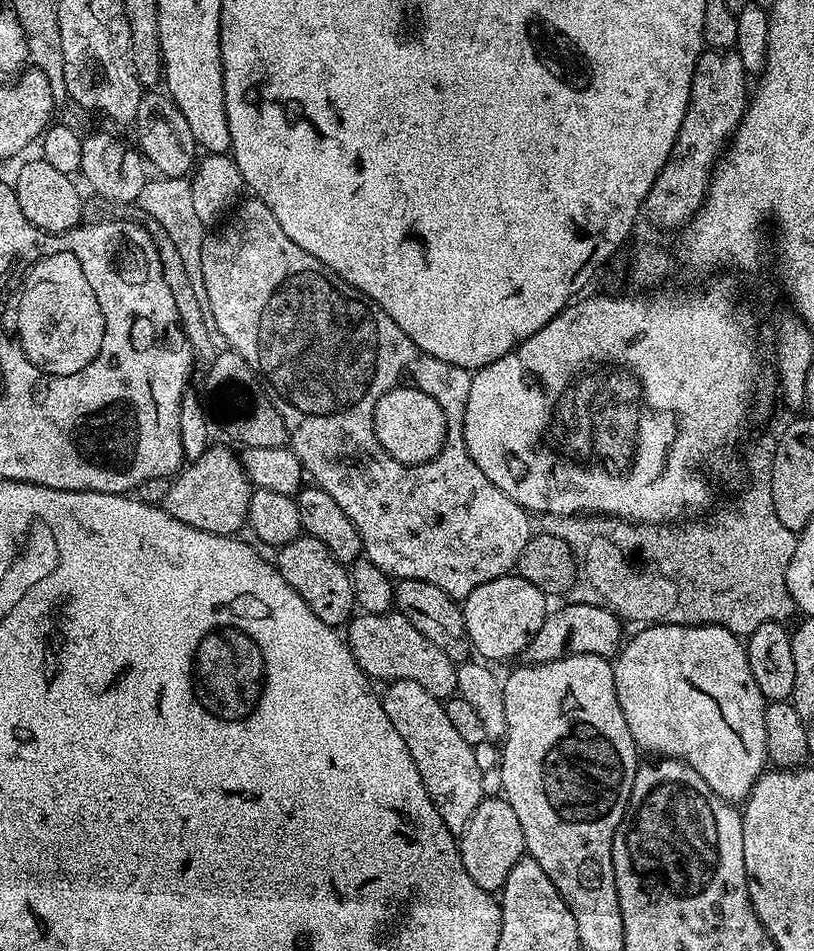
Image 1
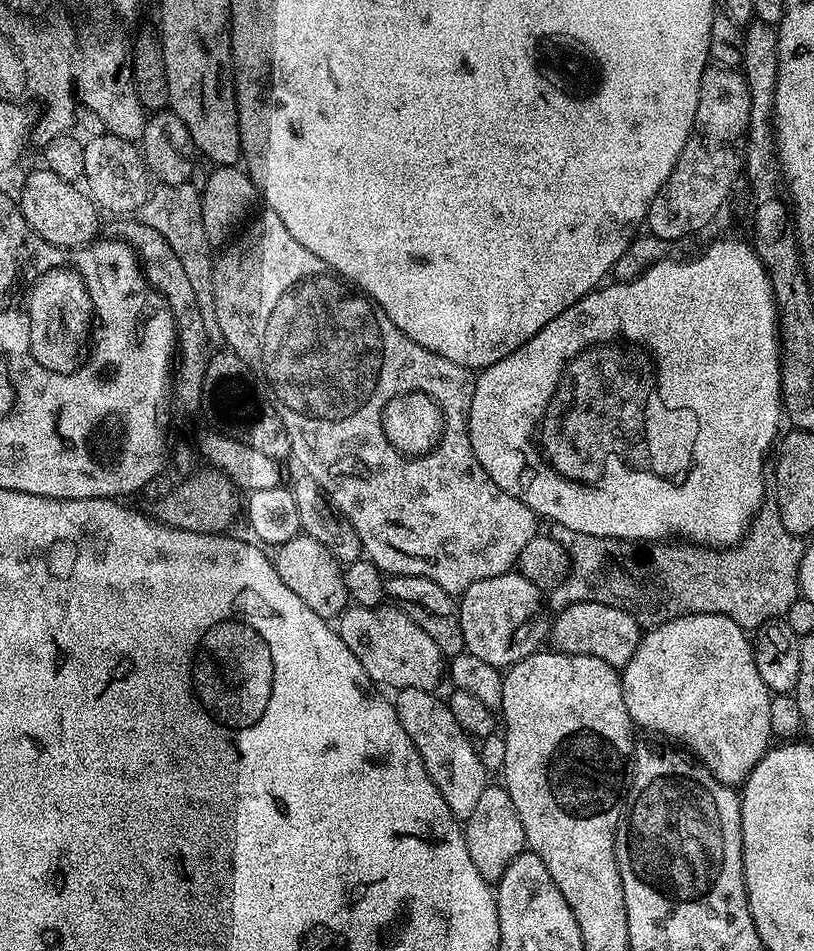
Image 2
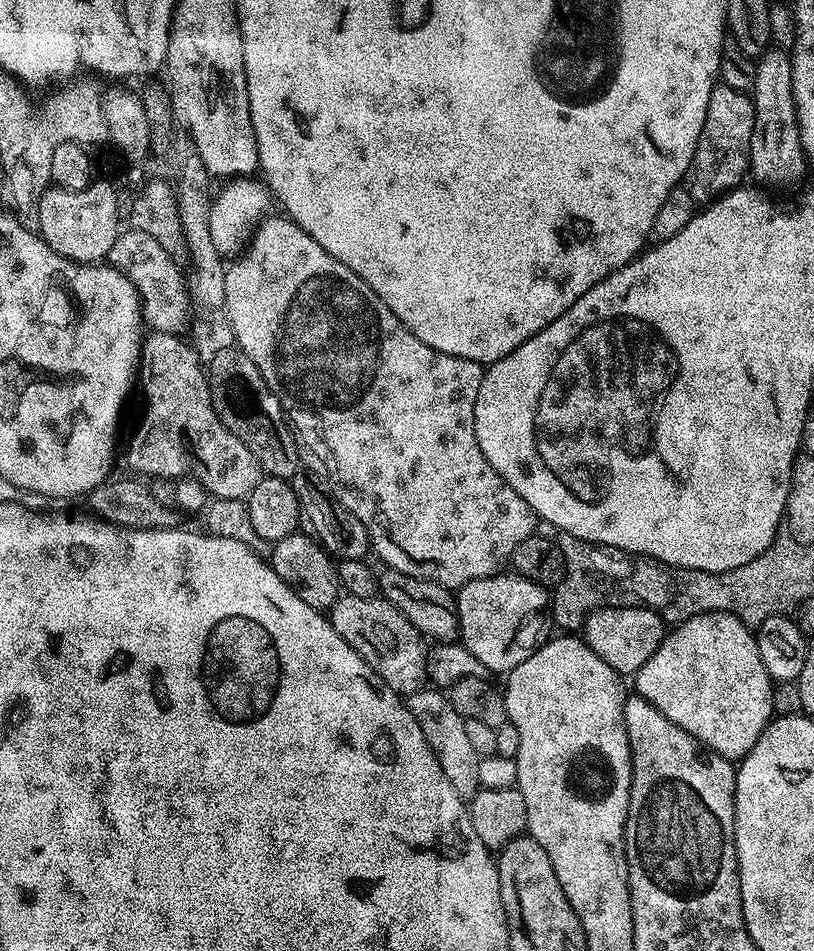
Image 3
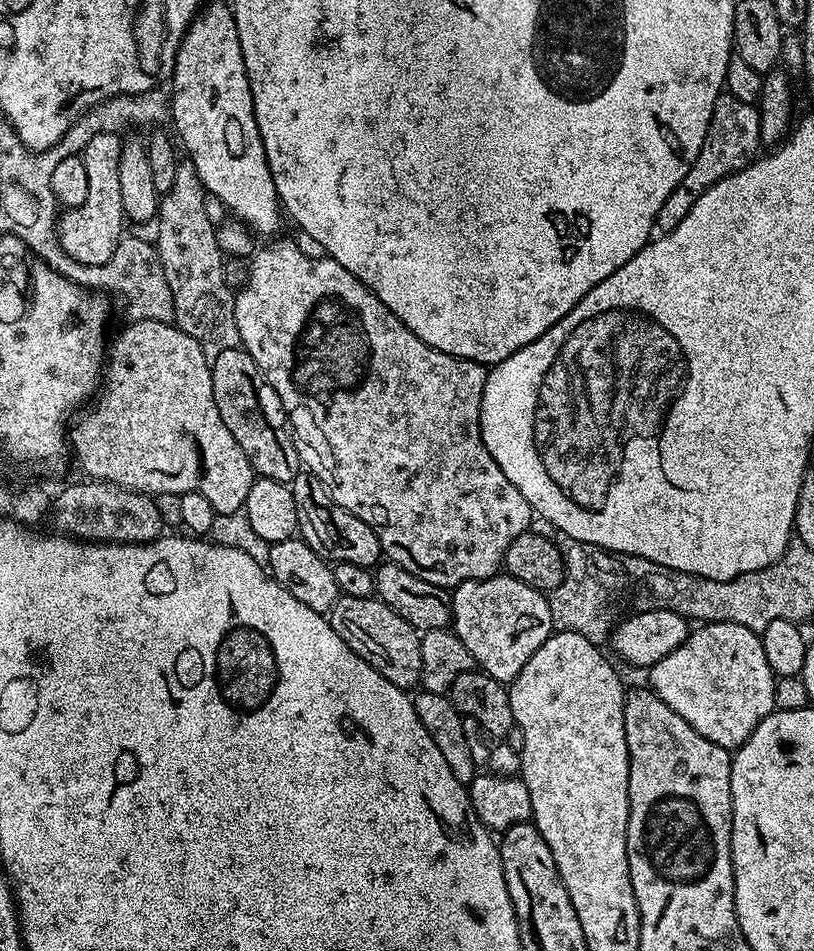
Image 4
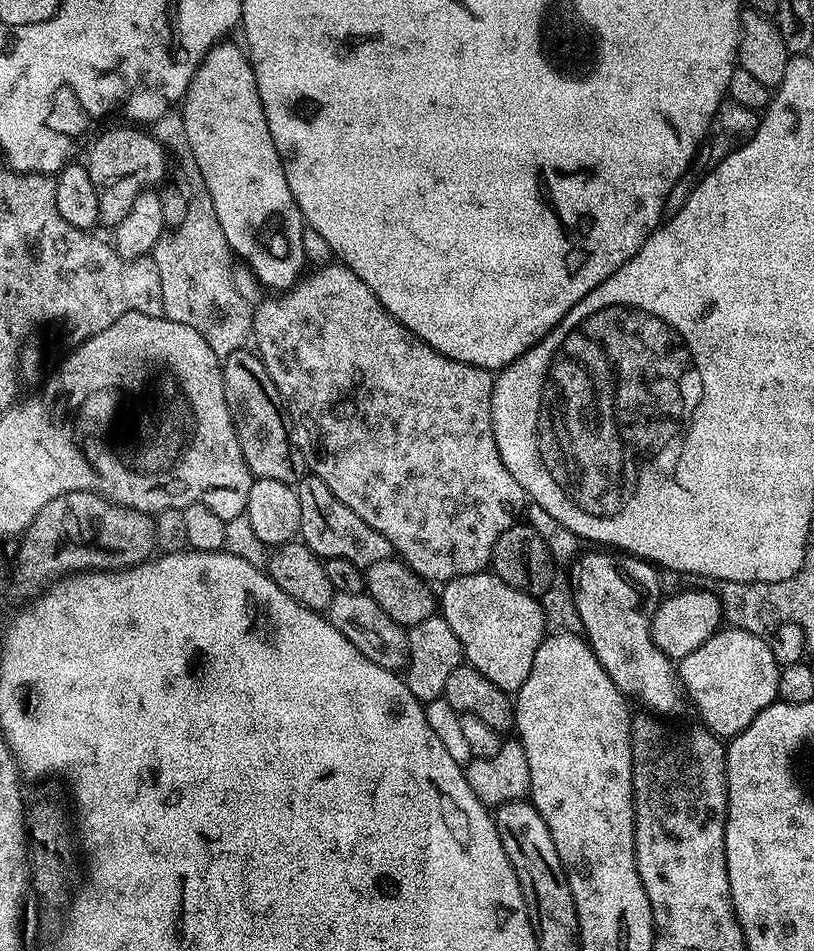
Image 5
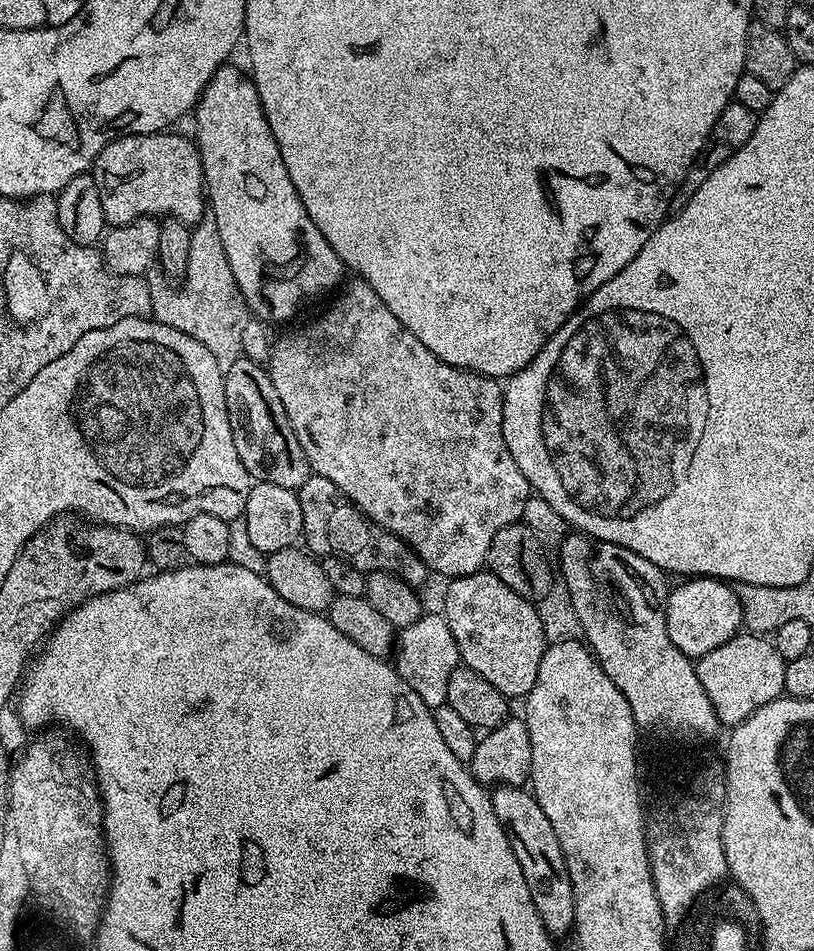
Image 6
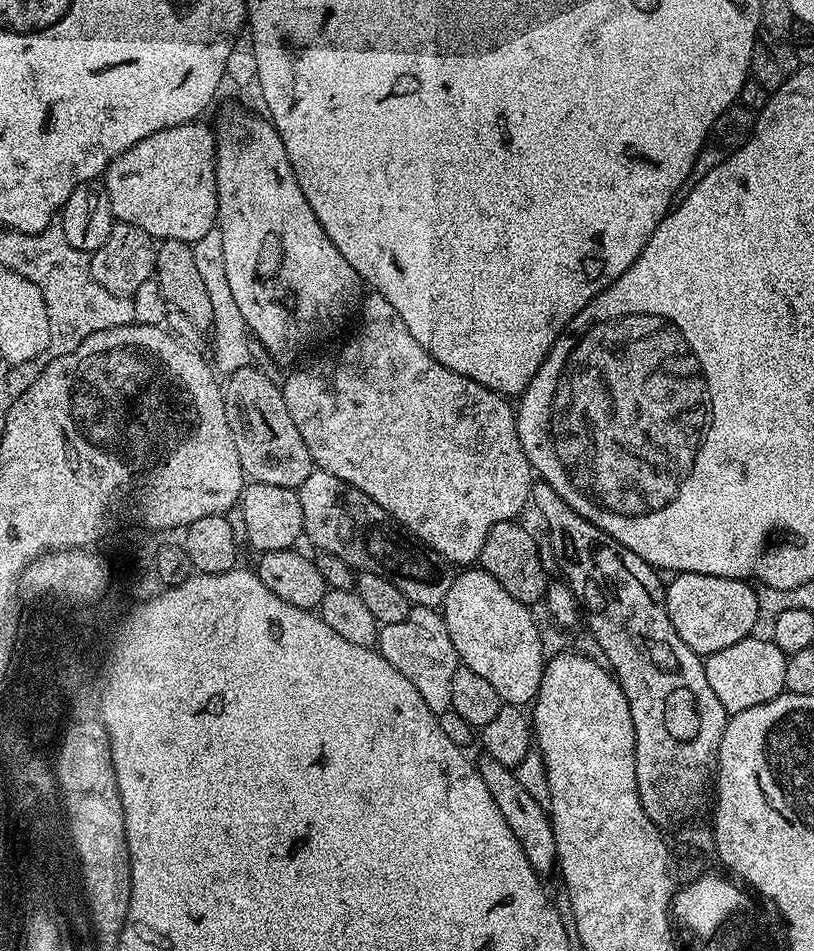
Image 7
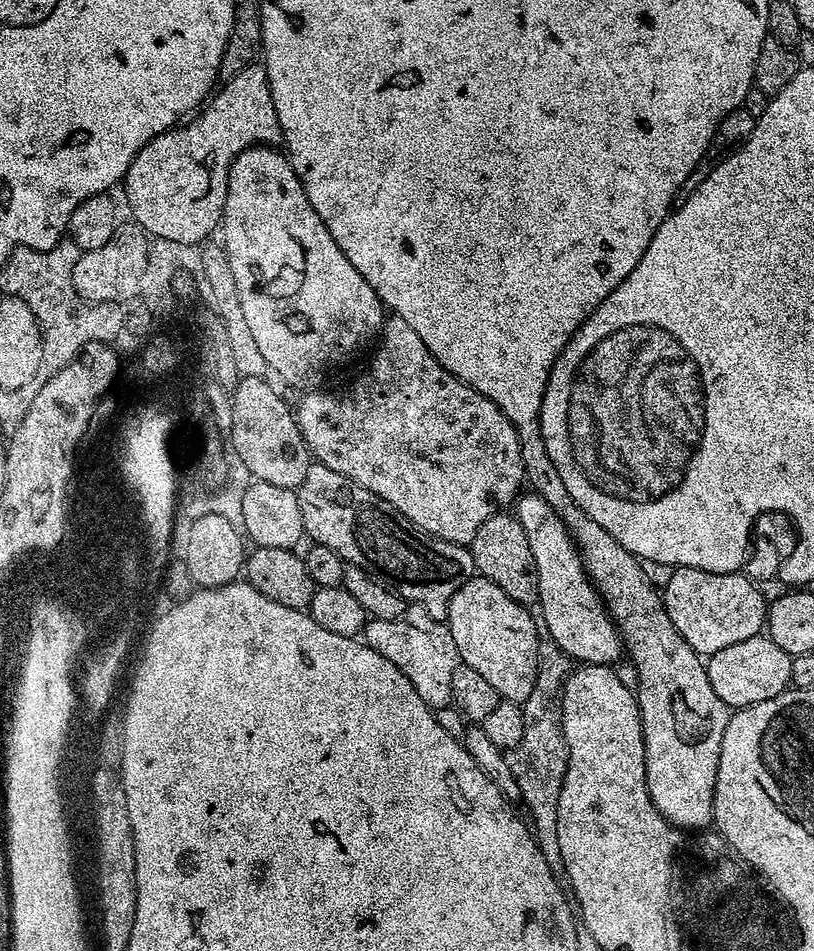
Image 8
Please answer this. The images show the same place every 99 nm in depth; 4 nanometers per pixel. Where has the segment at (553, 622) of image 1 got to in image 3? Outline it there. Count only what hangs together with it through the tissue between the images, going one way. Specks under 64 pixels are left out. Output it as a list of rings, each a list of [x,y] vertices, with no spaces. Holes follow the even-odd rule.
[[[597,608],[584,617],[582,627],[584,643],[624,678],[631,677],[648,661],[666,635],[664,619],[649,608]]]

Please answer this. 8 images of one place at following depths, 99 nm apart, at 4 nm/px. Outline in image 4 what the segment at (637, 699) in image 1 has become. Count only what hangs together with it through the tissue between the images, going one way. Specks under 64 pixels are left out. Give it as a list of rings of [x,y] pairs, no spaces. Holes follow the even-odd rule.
[[[704,622],[693,627],[678,650],[666,654],[662,662],[652,665],[650,675],[652,691],[666,702],[666,706],[670,706],[670,710],[674,710],[674,714],[686,718],[686,722],[690,722],[702,738],[710,738],[710,742],[729,750],[742,747],[750,734],[754,734],[754,730],[776,708],[774,686],[778,677],[770,662],[766,662],[766,650],[760,636],[734,622]]]

